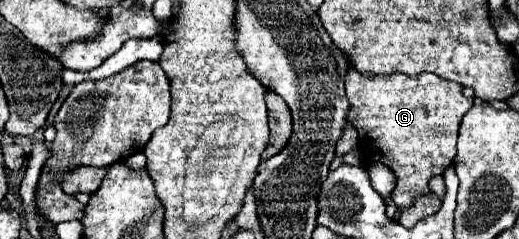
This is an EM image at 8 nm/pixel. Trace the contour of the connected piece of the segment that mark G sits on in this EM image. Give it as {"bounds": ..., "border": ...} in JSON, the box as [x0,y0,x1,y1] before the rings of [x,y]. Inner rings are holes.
{"bounds":[345,68,473,208],"border":[[[349,68],[345,76],[345,88],[351,102],[347,118],[359,132],[357,148],[363,156],[363,166],[369,166],[373,162],[383,162],[385,166],[389,166],[397,176],[397,186],[391,192],[391,198],[399,208],[407,208],[417,196],[429,192],[427,184],[431,176],[441,174],[447,166],[453,164],[459,122],[473,106],[473,98],[465,98],[461,94],[463,86],[459,86],[457,82],[449,82],[425,72],[421,72],[419,76],[407,76],[403,72],[393,72],[391,76],[363,76],[361,72]]]}

